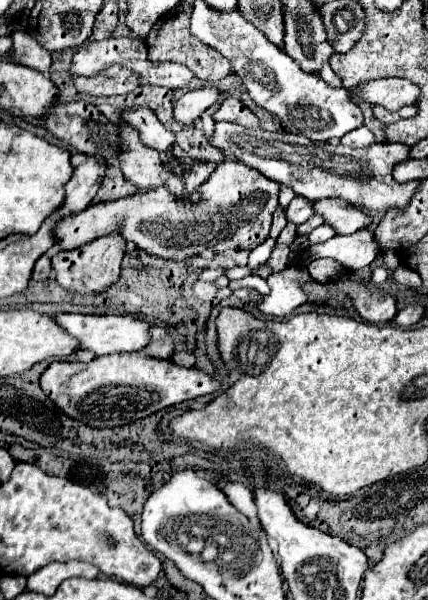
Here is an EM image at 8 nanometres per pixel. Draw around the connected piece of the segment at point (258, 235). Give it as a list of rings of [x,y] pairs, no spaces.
[[[226,160],[218,164],[212,176],[202,184],[200,194],[202,204],[178,200],[166,188],[158,188],[146,194],[134,194],[88,206],[84,212],[70,214],[58,222],[54,228],[56,244],[62,250],[72,250],[118,230],[124,240],[134,242],[148,254],[184,260],[206,248],[212,252],[228,252],[238,248],[252,250],[268,238],[272,214],[280,194],[280,184],[274,180],[268,180],[258,170],[252,170],[238,160]]]

